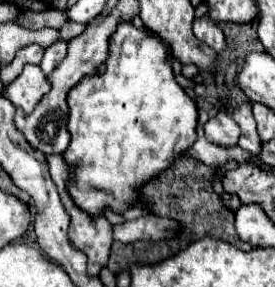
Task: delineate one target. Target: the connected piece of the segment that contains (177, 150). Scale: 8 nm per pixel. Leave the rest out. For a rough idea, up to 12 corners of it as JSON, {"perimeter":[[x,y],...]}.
{"perimeter":[[121,23],[71,89],[67,191],[91,217],[195,143],[169,49]]}

